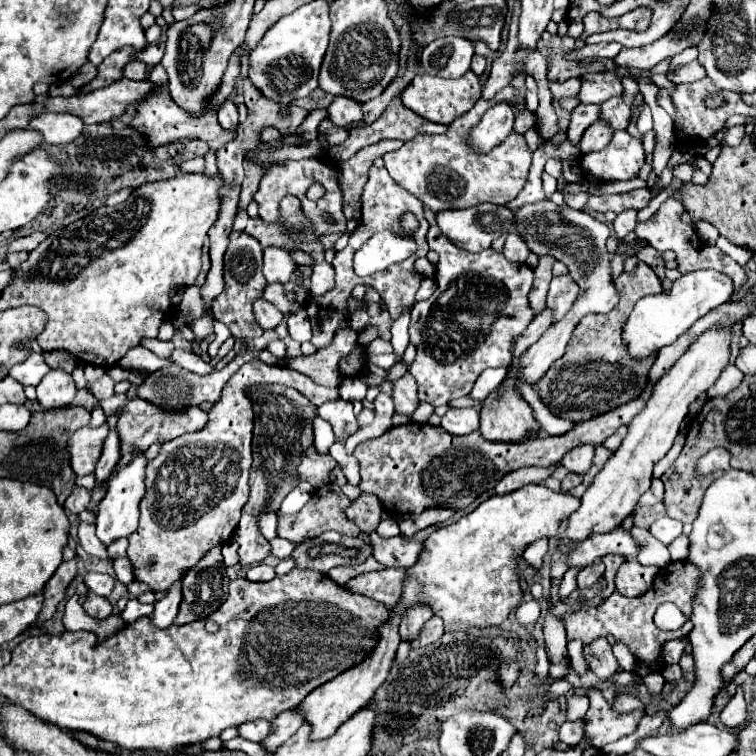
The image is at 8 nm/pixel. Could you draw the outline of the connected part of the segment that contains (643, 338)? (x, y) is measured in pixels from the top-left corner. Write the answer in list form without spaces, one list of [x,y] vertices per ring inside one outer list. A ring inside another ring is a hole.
[[[700,269],[676,279],[668,291],[642,297],[622,327],[622,341],[628,355],[632,359],[646,359],[650,355],[656,355],[662,347],[672,345],[680,335],[684,335],[696,319],[706,315],[710,309],[726,303],[732,291],[734,287],[728,275],[714,269]]]

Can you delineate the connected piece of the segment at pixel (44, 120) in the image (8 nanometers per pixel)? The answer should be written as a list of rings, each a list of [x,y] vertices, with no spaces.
[[[40,113],[28,123],[28,127],[40,131],[46,143],[62,145],[72,143],[76,137],[82,135],[84,121],[70,113]]]

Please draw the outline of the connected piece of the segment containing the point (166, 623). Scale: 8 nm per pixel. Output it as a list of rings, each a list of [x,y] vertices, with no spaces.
[[[176,581],[176,583],[168,589],[166,597],[162,597],[160,601],[156,601],[154,613],[152,613],[152,617],[150,617],[150,623],[154,623],[154,627],[158,627],[158,629],[170,627],[172,621],[174,621],[174,617],[178,615],[178,605],[180,605],[180,601],[182,601],[182,589],[180,589],[180,581]]]

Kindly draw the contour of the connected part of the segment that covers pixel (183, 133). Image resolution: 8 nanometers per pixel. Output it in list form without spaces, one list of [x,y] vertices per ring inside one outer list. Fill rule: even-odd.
[[[162,83],[162,93],[154,93],[154,97],[150,97],[150,101],[142,101],[142,105],[138,105],[138,113],[136,117],[132,119],[130,123],[140,135],[144,135],[146,143],[148,143],[148,149],[154,149],[154,147],[160,147],[168,141],[174,141],[178,137],[198,137],[202,141],[206,141],[211,150],[217,151],[231,141],[236,136],[235,132],[225,131],[220,125],[218,125],[217,111],[212,111],[194,119],[190,115],[186,115],[186,111],[182,111],[174,101],[172,97],[168,95],[168,89],[166,89],[166,83]]]

